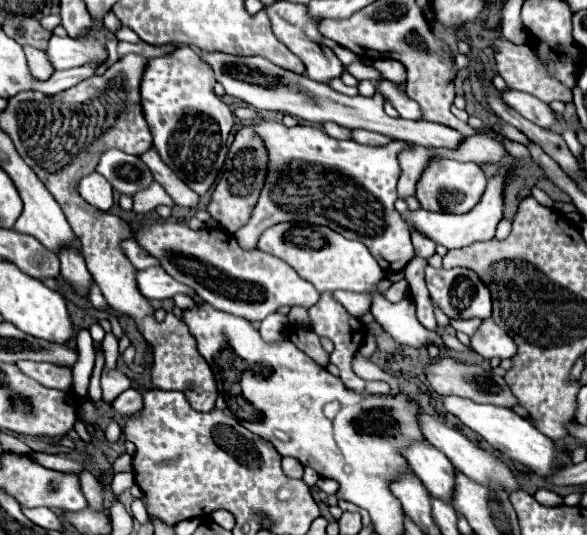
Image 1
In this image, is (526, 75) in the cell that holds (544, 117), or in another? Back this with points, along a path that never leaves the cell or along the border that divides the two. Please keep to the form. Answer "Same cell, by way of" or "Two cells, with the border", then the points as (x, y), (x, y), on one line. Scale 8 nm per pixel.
Two cells, with the border (509, 89), (519, 90), (520, 92), (531, 94), (532, 96), (538, 98), (538, 100), (544, 101), (545, 103), (549, 104)

